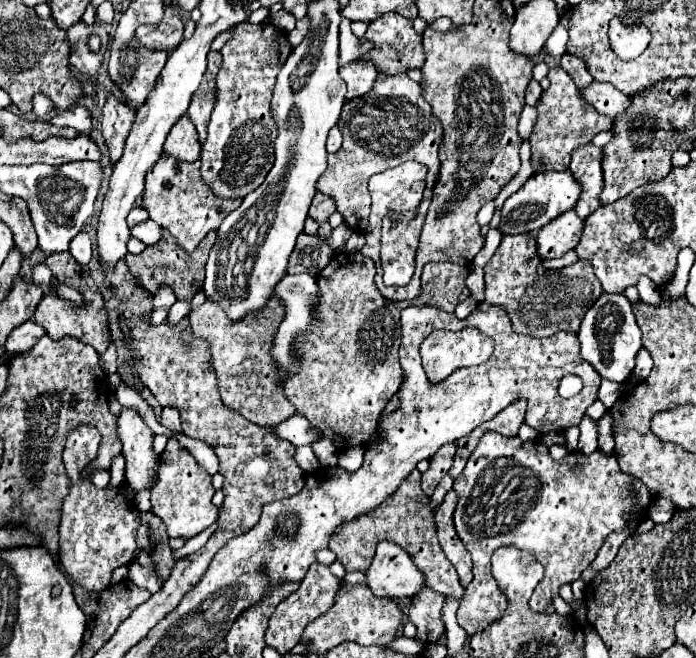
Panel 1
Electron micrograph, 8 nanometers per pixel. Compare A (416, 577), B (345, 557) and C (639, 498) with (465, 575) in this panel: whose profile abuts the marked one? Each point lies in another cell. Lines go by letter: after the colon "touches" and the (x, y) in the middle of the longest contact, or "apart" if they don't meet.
A: apart
B: touches (443, 550)
C: touches (460, 538)

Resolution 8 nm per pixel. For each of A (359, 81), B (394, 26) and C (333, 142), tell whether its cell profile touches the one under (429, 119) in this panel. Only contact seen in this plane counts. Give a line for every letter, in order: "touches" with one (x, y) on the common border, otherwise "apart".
A: touches (366, 93)
B: touches (392, 75)
C: touches (341, 141)

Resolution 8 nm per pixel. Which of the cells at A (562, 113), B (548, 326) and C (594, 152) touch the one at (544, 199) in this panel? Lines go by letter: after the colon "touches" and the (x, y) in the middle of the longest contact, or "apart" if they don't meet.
A: touches (550, 170)
B: touches (516, 234)
C: touches (578, 184)

